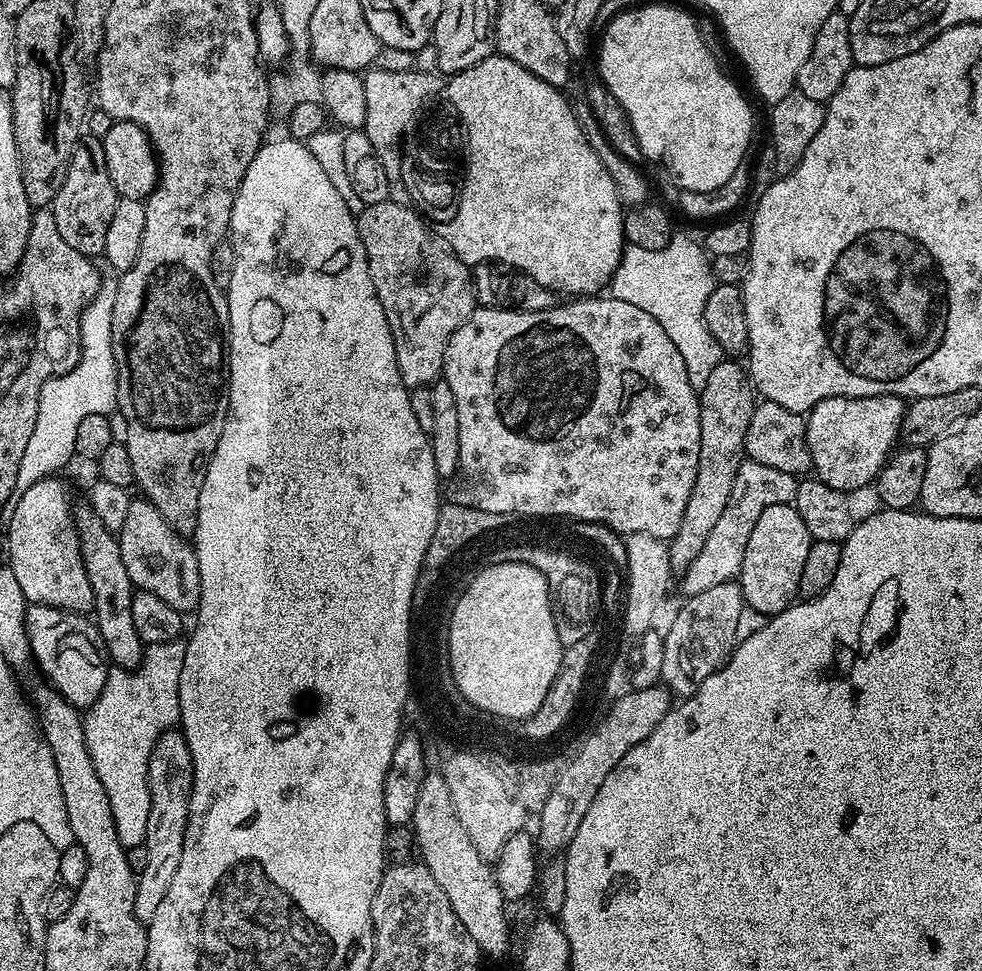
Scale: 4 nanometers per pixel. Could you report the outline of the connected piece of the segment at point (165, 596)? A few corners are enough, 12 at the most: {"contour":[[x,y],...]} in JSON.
{"contour":[[147,498],[118,539],[126,574],[182,614],[200,602],[196,549]]}

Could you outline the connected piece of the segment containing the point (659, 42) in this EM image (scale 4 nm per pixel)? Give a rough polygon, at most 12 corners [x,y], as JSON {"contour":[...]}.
{"contour":[[620,12],[599,79],[677,189],[726,186],[752,108],[696,20]]}

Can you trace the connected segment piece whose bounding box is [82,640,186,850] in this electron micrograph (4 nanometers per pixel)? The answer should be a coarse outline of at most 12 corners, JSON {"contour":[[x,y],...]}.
{"contour":[[180,640],[113,667],[83,713],[124,849],[146,838],[148,763],[179,725]]}

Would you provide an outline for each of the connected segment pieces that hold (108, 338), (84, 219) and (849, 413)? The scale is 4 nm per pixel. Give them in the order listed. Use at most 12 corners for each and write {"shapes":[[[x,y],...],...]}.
{"shapes":[[[105,279],[80,315],[80,360],[51,376],[14,497],[76,456],[78,422],[116,407]],[[81,135],[50,205],[83,256],[106,246],[117,199],[103,139]],[[835,396],[806,416],[815,479],[869,487],[897,447],[898,396]]]}

